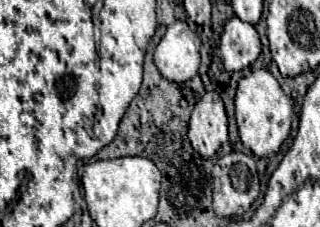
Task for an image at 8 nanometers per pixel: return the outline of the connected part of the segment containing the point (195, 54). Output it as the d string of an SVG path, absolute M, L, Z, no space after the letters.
M186 22L168 26L154 52L154 64L160 74L176 84L188 82L199 72L201 40Z

